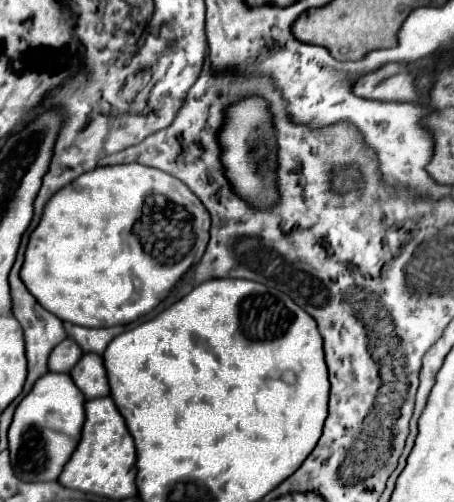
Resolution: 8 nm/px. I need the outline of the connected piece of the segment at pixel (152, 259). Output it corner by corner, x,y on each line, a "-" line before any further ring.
139,163
97,167
57,191
47,203
39,227
31,233
21,281
61,321
83,327
127,325
153,311
181,275
201,259
209,243
209,225
209,211
199,197
173,175

